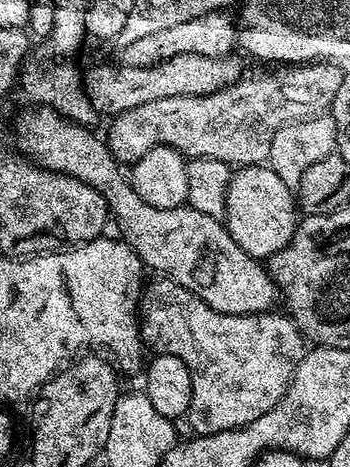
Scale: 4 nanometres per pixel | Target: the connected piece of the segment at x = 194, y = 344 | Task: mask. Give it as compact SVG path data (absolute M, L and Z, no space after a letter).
M156 278L151 284L152 281L143 289L138 304L140 338L153 353L182 358L192 372L192 397L186 423L195 435L213 436L226 430L245 428L256 418L262 418L266 410L278 406L306 351L305 337L287 315L276 316L273 311L260 312L256 316L222 314L172 280Z

